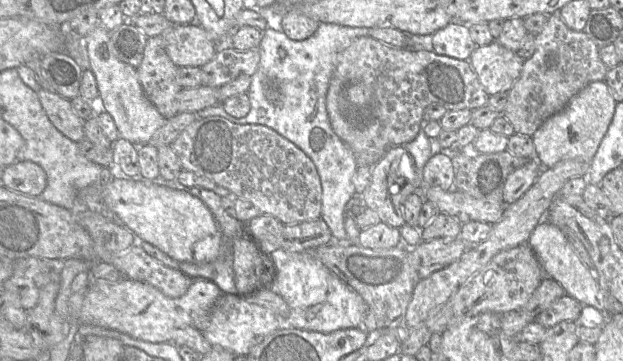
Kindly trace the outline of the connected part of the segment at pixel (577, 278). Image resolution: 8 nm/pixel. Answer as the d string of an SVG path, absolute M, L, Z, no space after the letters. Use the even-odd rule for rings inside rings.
M543 220L532 231L528 244L538 258L545 276L549 276L560 283L565 293L576 299L583 306L593 306L600 311L604 311L604 296L597 278L593 271L582 263L565 233L560 228L548 220Z

